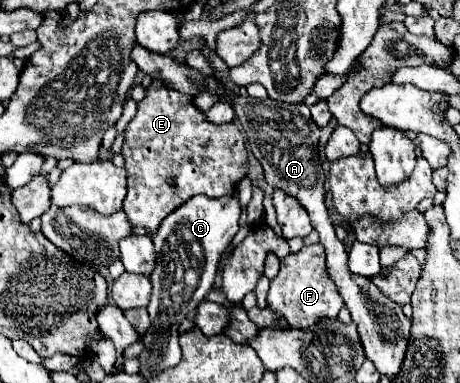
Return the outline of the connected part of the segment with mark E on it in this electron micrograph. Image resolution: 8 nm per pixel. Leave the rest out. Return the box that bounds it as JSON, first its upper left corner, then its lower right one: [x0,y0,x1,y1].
[122,79,248,235]

